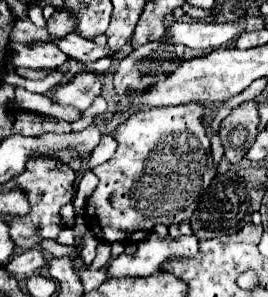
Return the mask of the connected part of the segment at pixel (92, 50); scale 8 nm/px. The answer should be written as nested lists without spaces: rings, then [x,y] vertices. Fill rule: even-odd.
[[[67,34],[65,38],[57,40],[55,46],[65,52],[69,58],[73,60],[79,60],[79,62],[93,62],[93,60],[99,60],[99,58],[113,58],[117,54],[115,48],[101,48],[97,46],[93,40],[87,40],[87,38],[81,38],[79,34]]]

